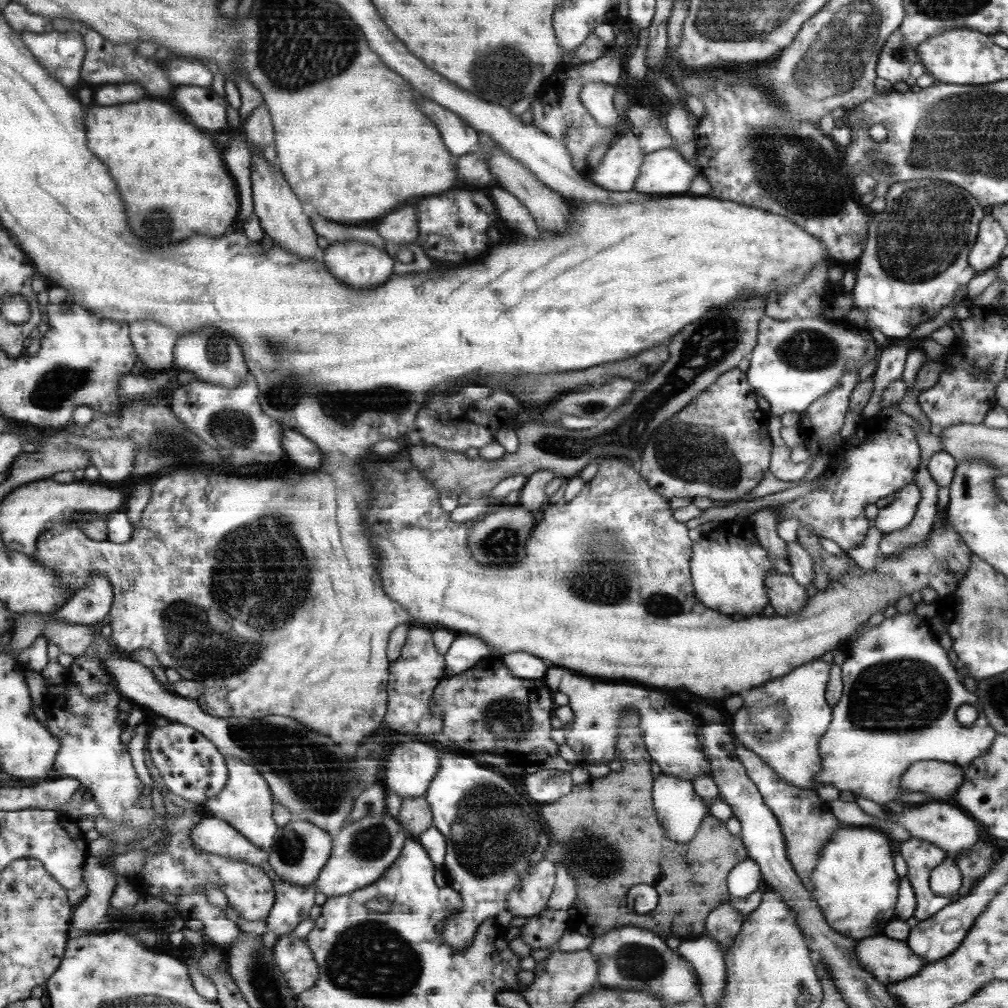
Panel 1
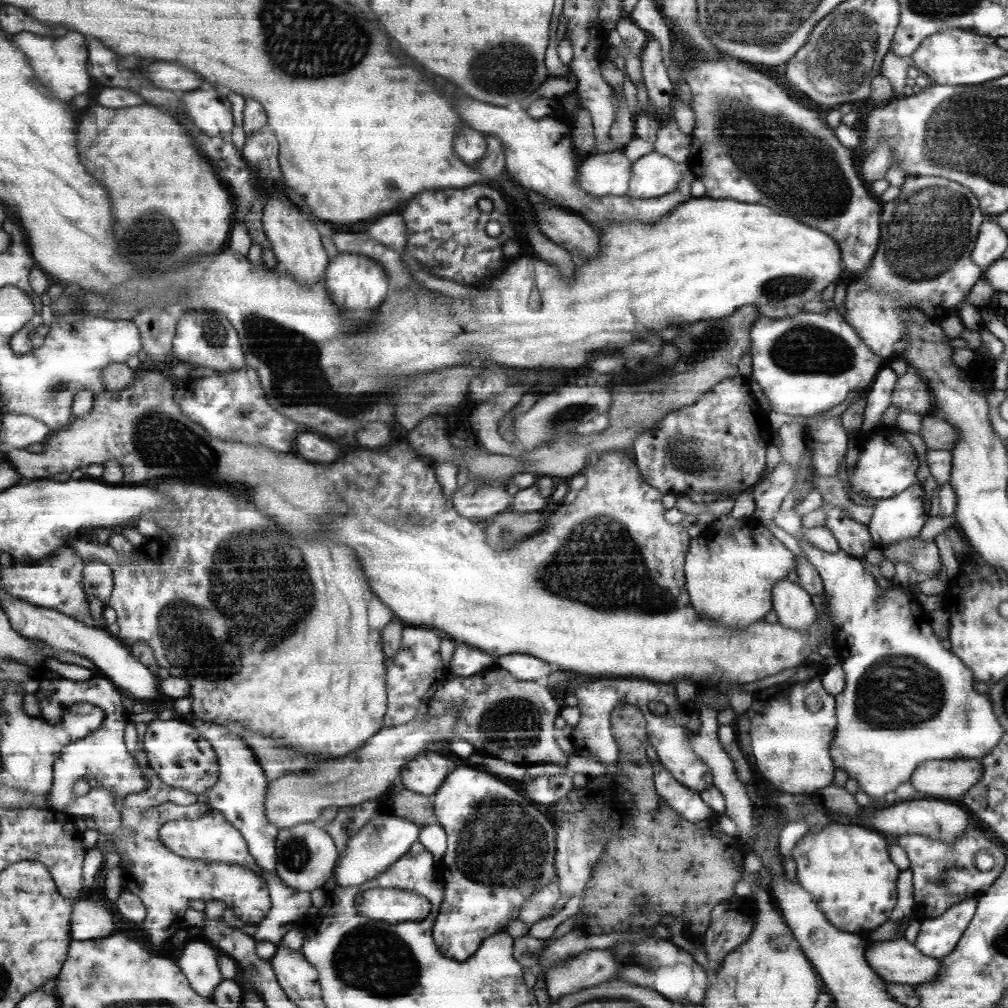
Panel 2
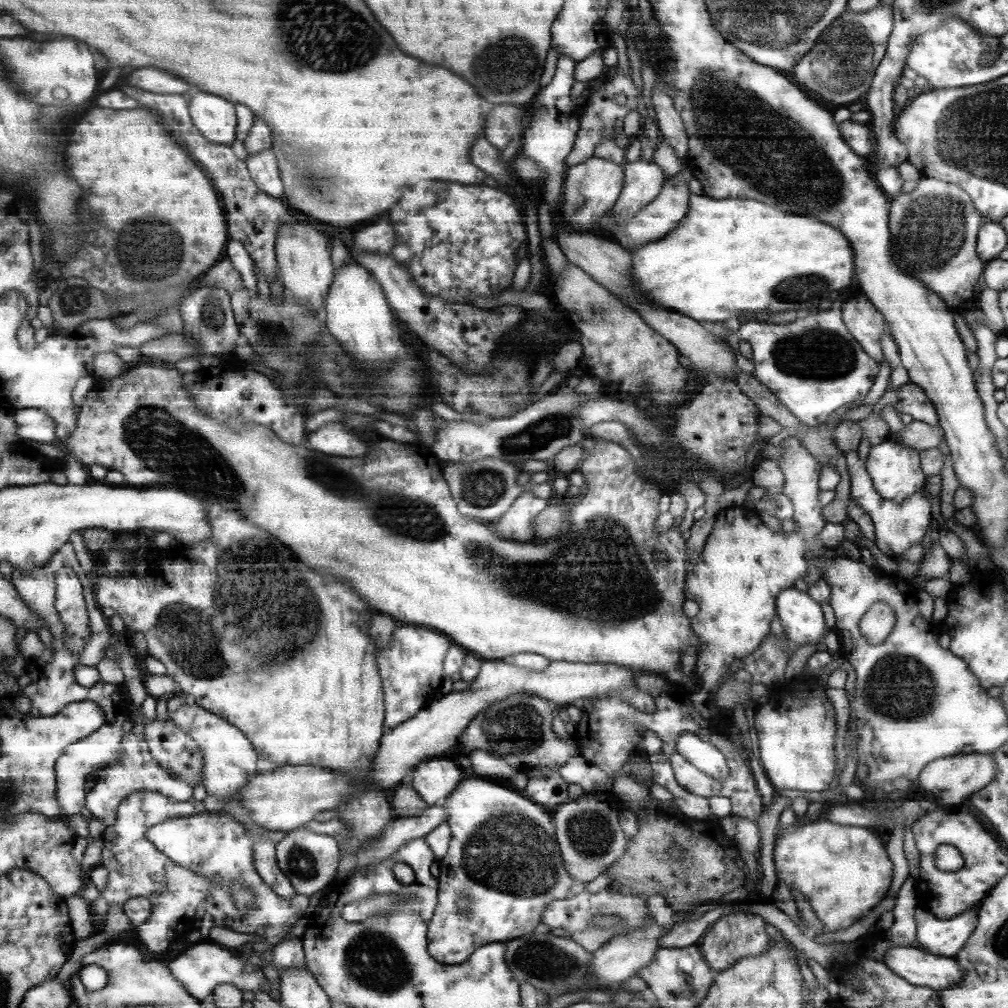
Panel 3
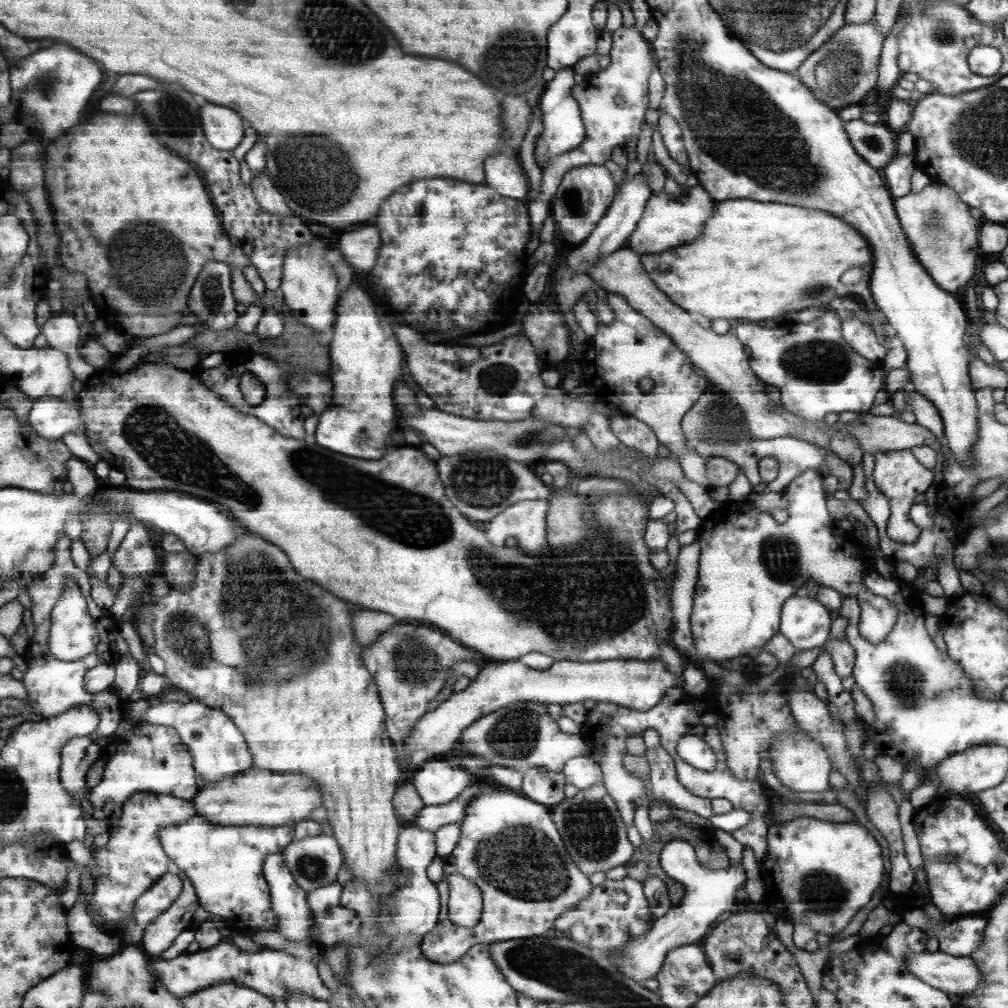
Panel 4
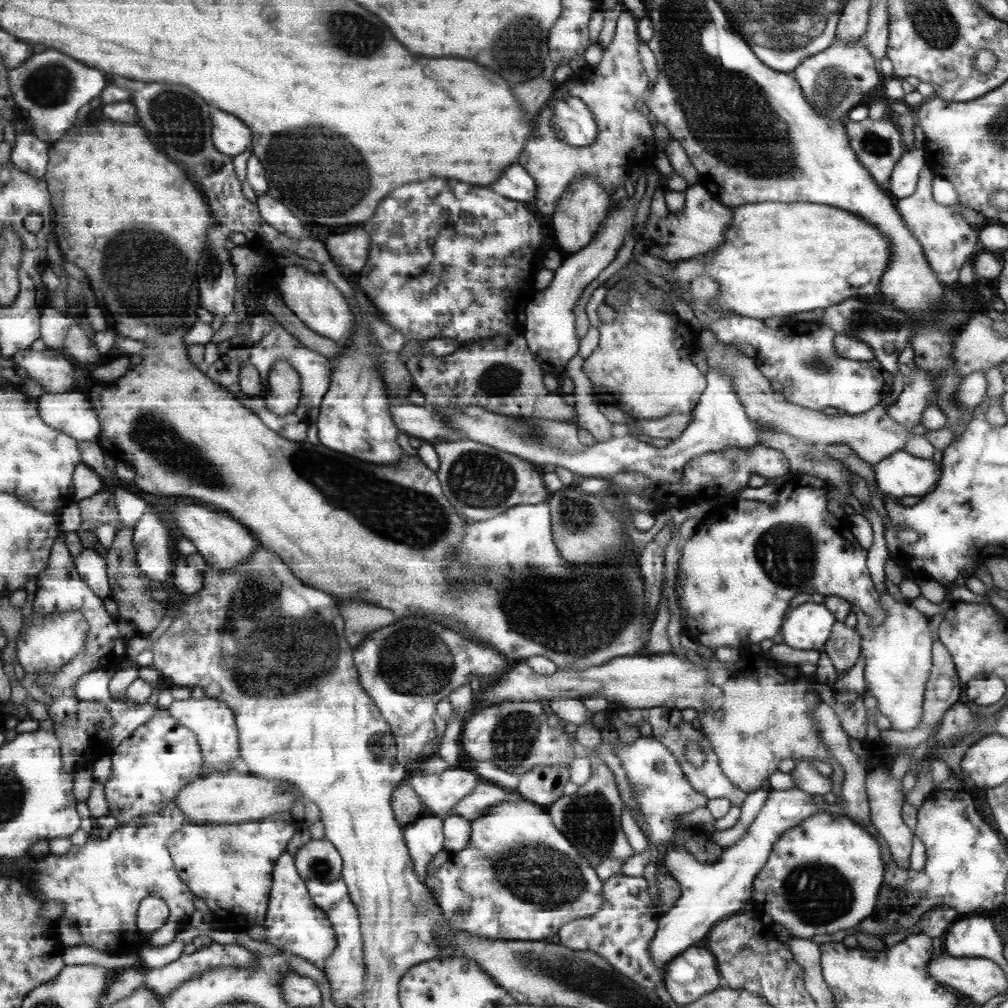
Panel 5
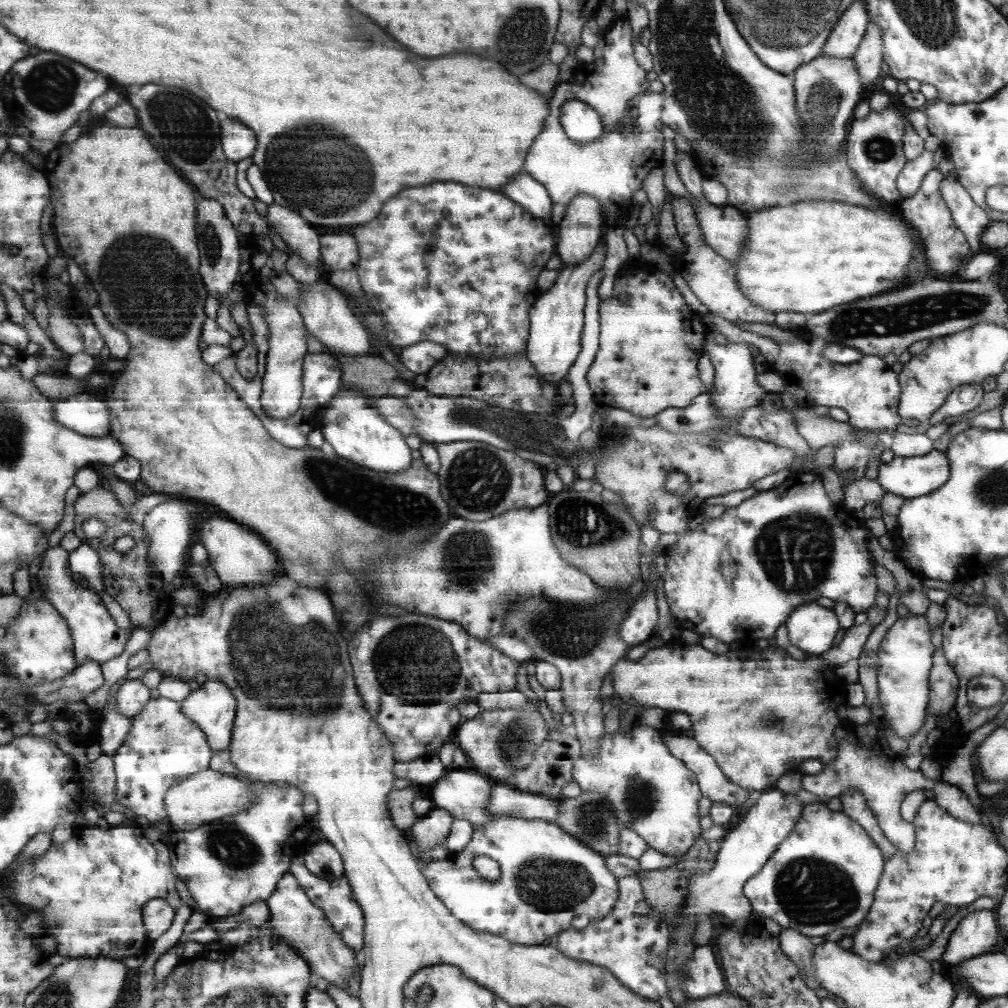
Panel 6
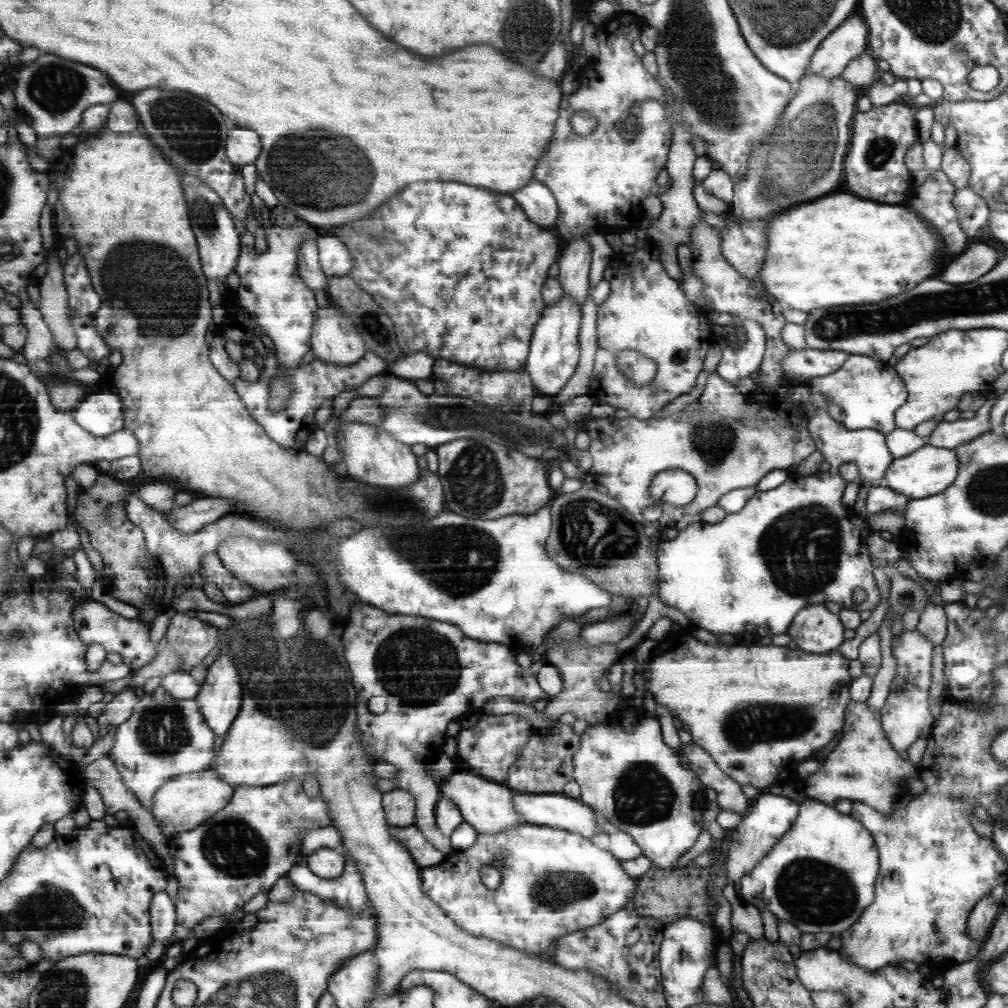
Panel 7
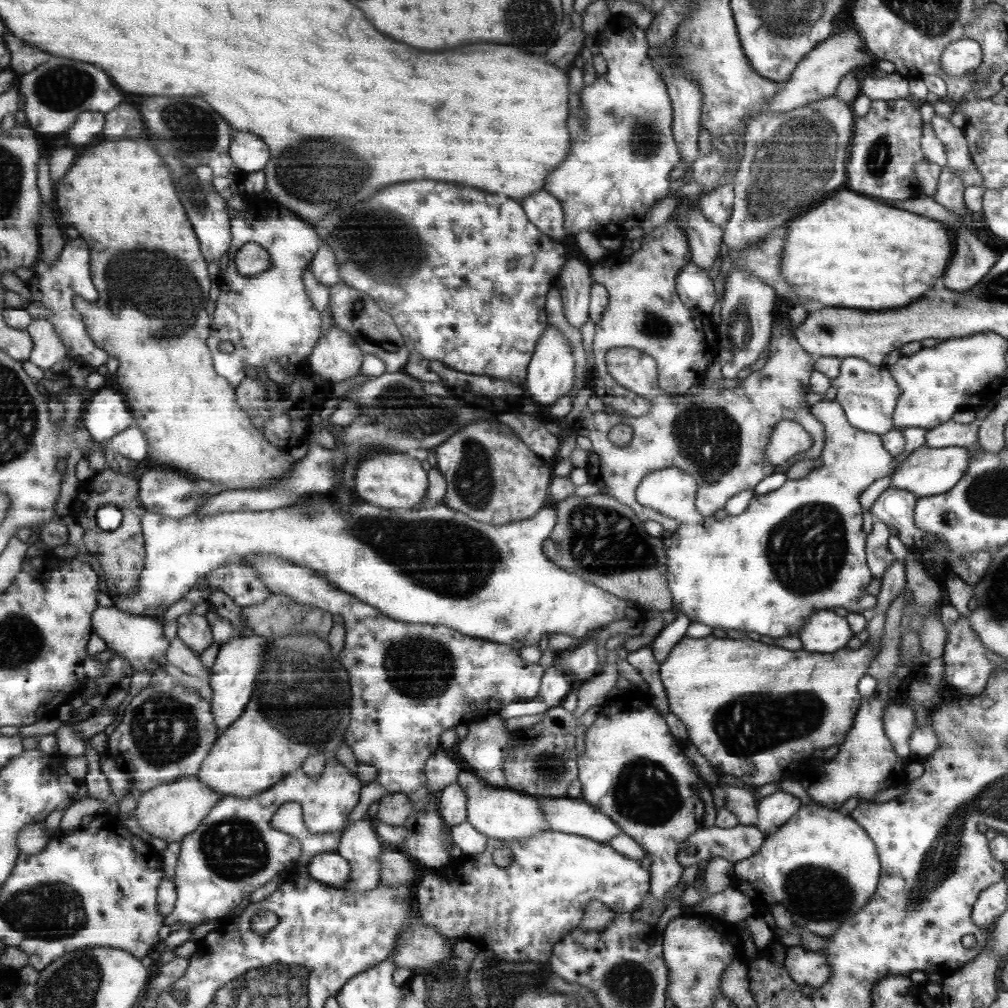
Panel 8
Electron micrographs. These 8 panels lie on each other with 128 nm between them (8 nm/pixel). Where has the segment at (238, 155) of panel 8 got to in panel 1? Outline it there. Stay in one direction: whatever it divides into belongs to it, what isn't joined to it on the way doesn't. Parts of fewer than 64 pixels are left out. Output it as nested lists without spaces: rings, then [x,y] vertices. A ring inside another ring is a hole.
[[[178,86],[178,96],[174,98],[198,128],[222,130],[226,126],[226,102],[212,86]]]

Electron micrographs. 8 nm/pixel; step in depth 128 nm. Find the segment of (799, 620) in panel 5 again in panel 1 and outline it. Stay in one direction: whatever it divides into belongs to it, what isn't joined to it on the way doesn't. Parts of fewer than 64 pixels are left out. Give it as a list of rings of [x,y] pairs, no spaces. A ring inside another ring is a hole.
[[[776,570],[766,576],[765,587],[770,595],[770,606],[782,616],[793,615],[805,607],[809,597],[805,588],[791,575]]]

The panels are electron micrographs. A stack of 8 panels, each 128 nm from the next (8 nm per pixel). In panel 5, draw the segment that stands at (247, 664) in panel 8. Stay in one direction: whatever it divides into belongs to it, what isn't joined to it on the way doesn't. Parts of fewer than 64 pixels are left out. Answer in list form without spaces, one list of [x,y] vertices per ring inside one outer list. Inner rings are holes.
[[[196,693],[186,700],[174,700],[168,709],[182,725],[196,733],[206,767],[210,767],[213,771],[234,769],[234,760],[241,756],[240,733],[237,729],[235,712],[226,701]]]

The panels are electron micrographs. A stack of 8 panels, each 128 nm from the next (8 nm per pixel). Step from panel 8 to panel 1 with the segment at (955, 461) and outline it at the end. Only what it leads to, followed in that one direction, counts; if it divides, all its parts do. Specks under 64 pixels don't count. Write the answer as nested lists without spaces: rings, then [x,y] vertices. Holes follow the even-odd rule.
[[[871,417],[869,421],[861,421],[856,427],[856,431],[847,439],[843,440],[843,451],[840,453],[831,452],[826,456],[829,463],[828,472],[823,474],[824,486],[812,489],[812,492],[800,496],[792,502],[782,504],[778,507],[778,514],[781,521],[795,518],[802,527],[812,527],[815,536],[833,540],[838,547],[848,553],[862,544],[866,532],[868,532],[868,520],[866,520],[865,510],[869,504],[875,504],[878,500],[888,495],[897,493],[905,486],[910,485],[914,480],[916,466],[920,462],[920,448],[916,442],[916,434],[906,425],[898,424],[889,417]]]

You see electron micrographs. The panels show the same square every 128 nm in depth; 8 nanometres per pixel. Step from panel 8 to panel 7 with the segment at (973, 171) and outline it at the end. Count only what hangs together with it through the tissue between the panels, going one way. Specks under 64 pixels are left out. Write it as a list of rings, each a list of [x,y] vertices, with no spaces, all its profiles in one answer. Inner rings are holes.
[[[934,120],[930,138],[935,144],[941,146],[943,150],[941,171],[950,179],[950,182],[956,189],[967,187],[971,169],[970,165],[962,157],[958,144],[954,144],[951,148],[947,147],[944,129],[943,124]]]

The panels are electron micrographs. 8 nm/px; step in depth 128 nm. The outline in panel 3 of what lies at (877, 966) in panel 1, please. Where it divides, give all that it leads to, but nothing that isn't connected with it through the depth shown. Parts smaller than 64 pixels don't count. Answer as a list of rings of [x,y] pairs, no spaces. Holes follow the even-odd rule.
[[[889,948],[884,960],[890,969],[909,984],[941,992],[958,986],[962,970],[953,958],[922,952],[918,948]]]

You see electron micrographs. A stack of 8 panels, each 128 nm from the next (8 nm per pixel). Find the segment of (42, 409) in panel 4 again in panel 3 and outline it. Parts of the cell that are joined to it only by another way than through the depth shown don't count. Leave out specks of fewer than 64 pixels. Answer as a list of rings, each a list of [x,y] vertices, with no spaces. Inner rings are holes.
[[[25,408],[15,412],[15,417],[18,422],[17,434],[24,446],[31,440],[42,444],[54,444],[58,440],[57,420],[48,412],[40,408]]]

